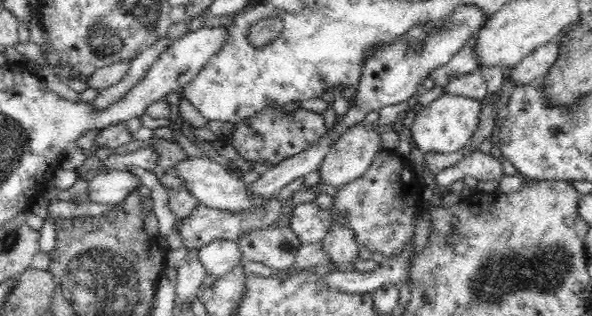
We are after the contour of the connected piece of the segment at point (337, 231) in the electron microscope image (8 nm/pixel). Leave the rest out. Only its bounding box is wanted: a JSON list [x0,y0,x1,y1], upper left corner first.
[321,226,359,269]

